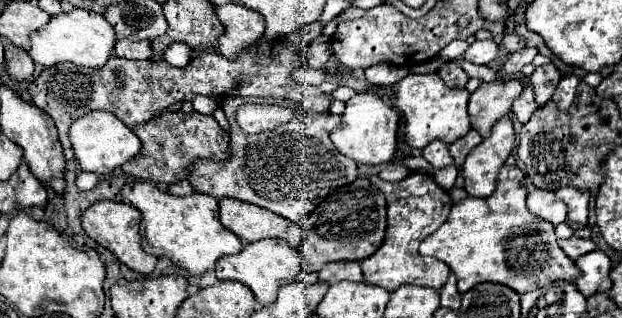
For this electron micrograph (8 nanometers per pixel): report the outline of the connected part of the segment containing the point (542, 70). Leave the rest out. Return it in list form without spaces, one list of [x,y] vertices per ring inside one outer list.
[[[545,64],[545,66],[535,68],[535,72],[531,74],[529,80],[531,80],[531,86],[535,90],[535,102],[539,106],[543,106],[551,98],[553,90],[557,88],[557,84],[561,80],[561,74],[553,64]]]

